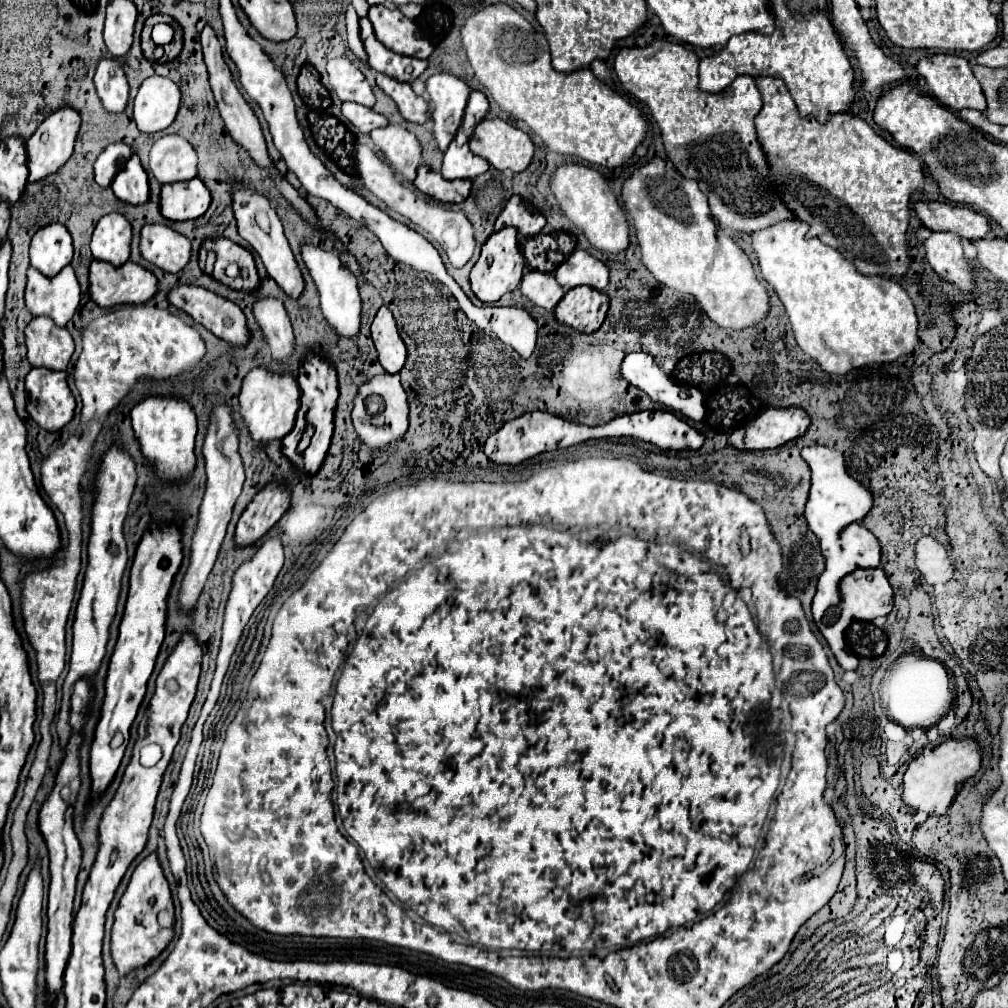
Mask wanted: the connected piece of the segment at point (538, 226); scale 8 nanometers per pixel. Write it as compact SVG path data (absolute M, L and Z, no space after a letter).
M512 196L506 204L506 208L502 210L502 214L496 218L496 224L494 224L494 230L502 230L504 226L514 226L518 228L520 234L524 236L534 236L542 230L542 226L546 224L544 216L542 214L534 214L526 208L526 204L518 198L518 196Z

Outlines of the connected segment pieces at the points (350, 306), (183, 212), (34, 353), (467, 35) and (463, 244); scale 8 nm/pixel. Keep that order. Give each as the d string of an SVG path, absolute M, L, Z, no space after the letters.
M304 244L302 246L302 260L310 270L310 276L316 282L316 288L320 292L320 306L326 322L334 328L334 332L342 338L356 338L360 332L362 322L362 300L358 294L358 282L354 276L342 266L340 258L332 250L322 250Z
M198 178L162 186L162 214L168 220L194 220L210 206L210 190Z
M38 316L26 328L28 362L36 368L66 370L74 354L74 340L66 328L58 328L50 318Z
M490 4L474 12L460 36L478 82L502 110L526 122L550 150L616 168L642 142L646 122L638 108L626 96L610 90L588 68L570 74L554 70L546 36L534 32L532 24L508 4Z
M358 146L356 156L354 156L354 164L356 164L356 174L360 178L360 182L374 194L378 196L390 210L402 214L404 218L410 218L410 222L414 222L416 226L420 226L422 230L426 230L430 236L434 236L434 240L442 246L442 250L448 254L448 260L454 268L462 268L474 254L474 230L470 220L462 214L462 212L454 212L454 210L444 210L440 204L432 204L428 200L420 200L412 190L404 188L396 178L392 168L382 162L368 146Z

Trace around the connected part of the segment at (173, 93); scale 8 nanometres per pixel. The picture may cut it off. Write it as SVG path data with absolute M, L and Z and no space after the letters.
M150 76L138 88L134 100L134 120L146 134L168 128L180 108L180 88L166 76Z

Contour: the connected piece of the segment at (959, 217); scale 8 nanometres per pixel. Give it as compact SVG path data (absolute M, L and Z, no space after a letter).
M918 200L918 202L914 202L914 212L926 228L938 230L938 232L940 230L954 232L960 238L968 238L968 240L984 238L990 230L986 216L974 212L972 208L968 208L964 204Z

